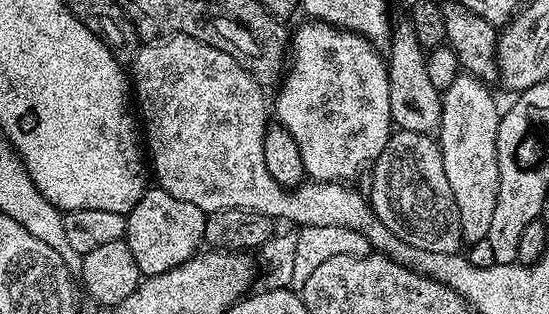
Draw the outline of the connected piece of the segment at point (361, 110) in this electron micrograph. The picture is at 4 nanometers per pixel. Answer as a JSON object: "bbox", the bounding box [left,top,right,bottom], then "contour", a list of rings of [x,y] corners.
{"bbox":[274,20,393,182],"contour":[[[321,20],[306,23],[290,37],[289,63],[275,96],[274,119],[293,134],[293,142],[297,142],[297,150],[301,152],[303,171],[312,181],[351,182],[363,167],[374,165],[393,131],[387,62],[376,45],[356,32],[346,32]]]}

